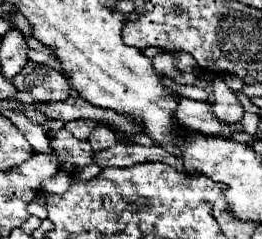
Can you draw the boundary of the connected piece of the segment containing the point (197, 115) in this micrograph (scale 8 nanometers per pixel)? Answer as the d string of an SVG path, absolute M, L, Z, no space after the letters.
M179 95L179 107L175 109L175 121L185 131L203 131L205 135L231 135L233 131L243 131L241 123L223 125L215 119L211 105L207 101L195 101Z

